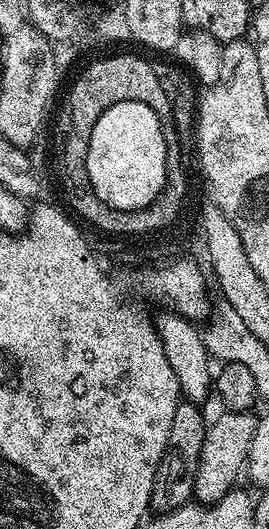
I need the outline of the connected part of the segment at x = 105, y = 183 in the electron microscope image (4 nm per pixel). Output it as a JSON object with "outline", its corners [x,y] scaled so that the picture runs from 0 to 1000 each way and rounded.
{"outline":[[[442,191],[442,198],[413,198],[413,206],[398,206],[398,214],[383,214],[383,221],[368,221],[368,229],[353,229],[353,244],[338,244],[327,265],[323,335],[338,342],[349,365],[357,365],[383,382],[442,397],[513,397],[520,391],[550,391],[584,378],[599,363],[613,357],[613,338],[625,335],[621,312],[613,310],[621,270],[606,259],[606,244],[599,242],[591,221],[558,202],[532,198],[517,191]]]}

